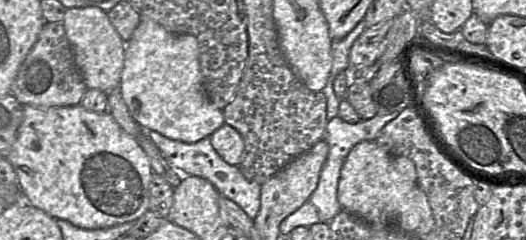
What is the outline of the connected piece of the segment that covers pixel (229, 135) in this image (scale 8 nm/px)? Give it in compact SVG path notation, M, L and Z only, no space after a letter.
M224 123L210 136L211 145L229 165L239 166L245 149L241 134L232 126Z

